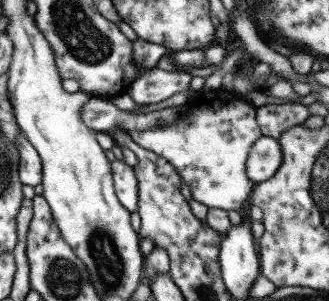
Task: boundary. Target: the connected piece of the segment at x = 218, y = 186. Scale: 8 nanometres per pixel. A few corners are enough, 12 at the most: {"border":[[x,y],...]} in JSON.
{"border":[[194,92],[179,123],[130,140],[207,209],[238,211],[260,138],[237,92]]}

